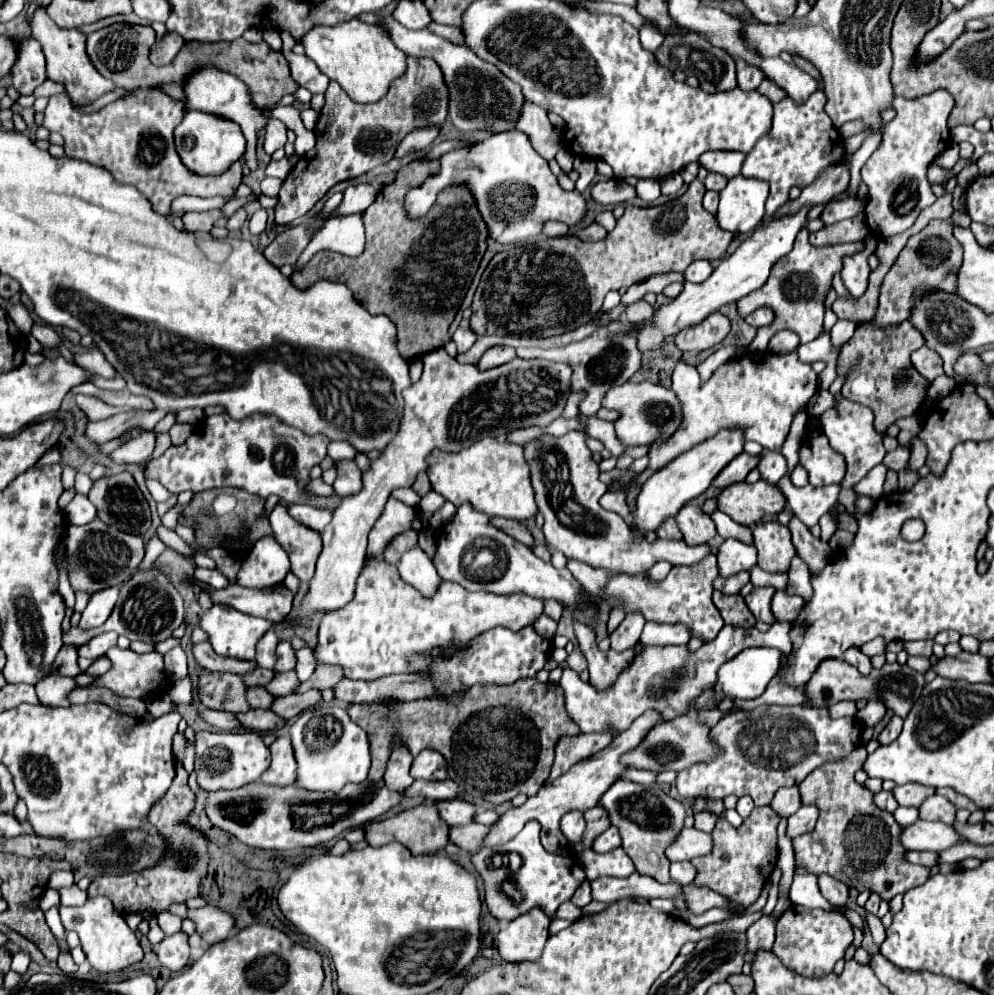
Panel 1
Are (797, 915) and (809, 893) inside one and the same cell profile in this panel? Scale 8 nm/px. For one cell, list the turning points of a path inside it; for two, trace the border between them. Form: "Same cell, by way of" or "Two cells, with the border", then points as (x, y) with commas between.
Two cells, with the border (792, 905), (804, 906), (805, 908), (812, 909), (823, 909), (829, 912), (838, 912), (844, 914), (847, 917), (847, 920), (854, 927)

